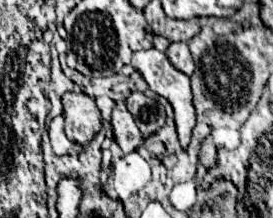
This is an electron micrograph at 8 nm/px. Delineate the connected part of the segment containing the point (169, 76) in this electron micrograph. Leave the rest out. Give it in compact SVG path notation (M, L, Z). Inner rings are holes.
M155 48L141 50L141 52L133 54L131 66L133 66L137 72L141 72L141 76L145 78L145 82L149 84L149 88L151 88L153 92L157 92L159 96L163 96L163 98L167 98L167 100L171 102L171 106L173 106L173 110L175 110L175 122L177 122L177 134L179 134L181 146L187 148L187 144L189 144L189 134L191 134L191 130L193 130L193 126L195 126L195 110L193 110L193 106L191 106L189 76L185 76L183 72L179 72L179 70L169 62L169 58L167 58L163 52L155 50Z

